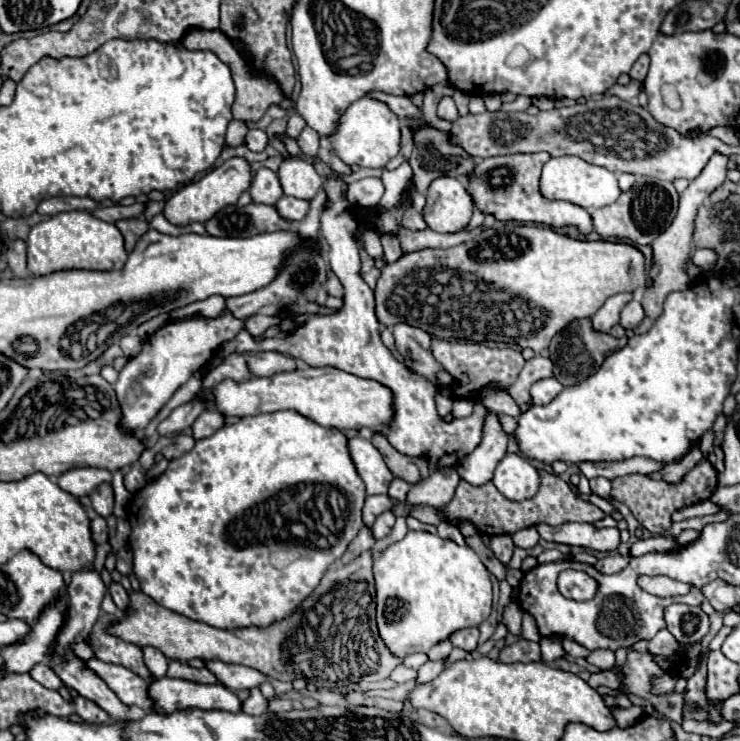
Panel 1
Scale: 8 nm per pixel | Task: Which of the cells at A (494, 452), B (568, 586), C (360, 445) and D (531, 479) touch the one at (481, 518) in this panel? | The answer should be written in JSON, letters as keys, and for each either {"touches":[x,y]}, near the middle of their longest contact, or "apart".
{"A":{"touches":[472,483]},"B":"apart","C":"apart","D":{"touches":[526,498]}}

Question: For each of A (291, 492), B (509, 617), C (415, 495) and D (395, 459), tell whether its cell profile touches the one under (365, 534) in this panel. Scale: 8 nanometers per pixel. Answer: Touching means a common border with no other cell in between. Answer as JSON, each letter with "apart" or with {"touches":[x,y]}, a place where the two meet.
{"A":{"touches":[350,542]},"B":"apart","C":"apart","D":"apart"}

